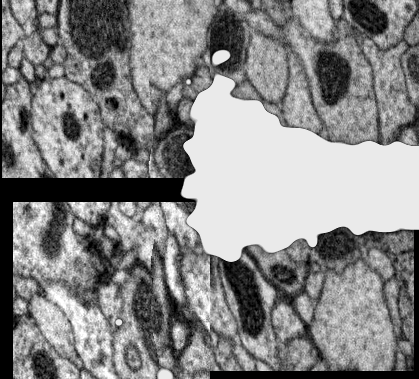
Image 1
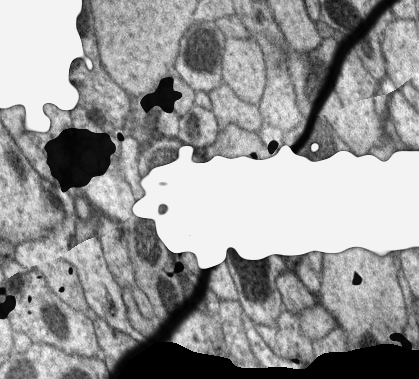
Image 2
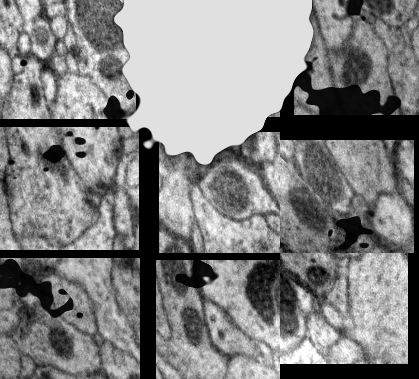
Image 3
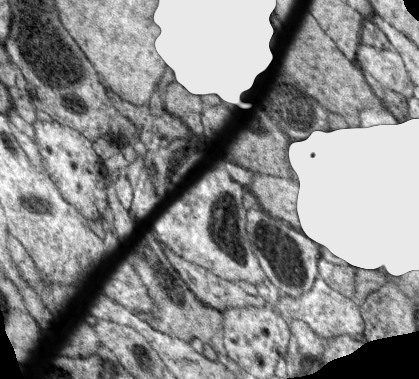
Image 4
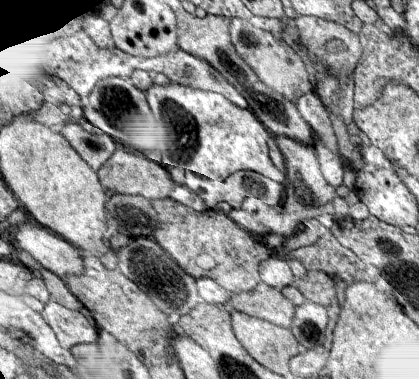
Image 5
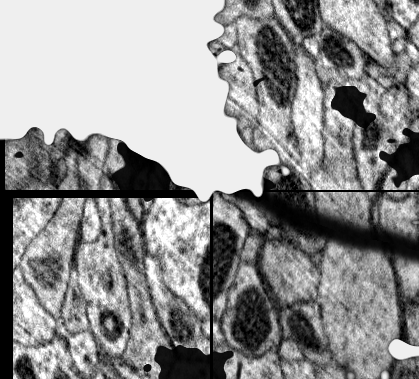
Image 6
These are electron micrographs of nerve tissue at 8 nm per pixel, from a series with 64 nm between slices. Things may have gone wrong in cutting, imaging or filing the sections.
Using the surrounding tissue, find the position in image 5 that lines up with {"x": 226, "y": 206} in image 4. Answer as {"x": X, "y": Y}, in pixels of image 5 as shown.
{"x": 180, "y": 149}

